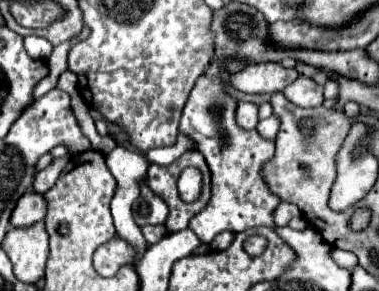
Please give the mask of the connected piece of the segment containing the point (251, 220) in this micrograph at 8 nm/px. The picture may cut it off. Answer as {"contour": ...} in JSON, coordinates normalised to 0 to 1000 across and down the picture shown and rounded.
{"contour":[[[557,223],[551,244],[541,244],[483,375],[472,450],[509,471],[520,485],[525,519],[536,526],[551,588],[557,588],[557,691],[551,704],[520,732],[499,780],[520,801],[520,814],[536,835],[557,835],[567,808],[583,794],[652,794],[668,780],[726,780],[715,732],[736,704],[741,684],[710,656],[710,636],[694,608],[694,567],[720,540],[726,491],[699,485],[683,471],[683,457],[641,450],[620,423],[620,368],[625,354],[609,333],[594,333],[583,320],[578,278],[588,271],[588,251],[573,223]]]}

